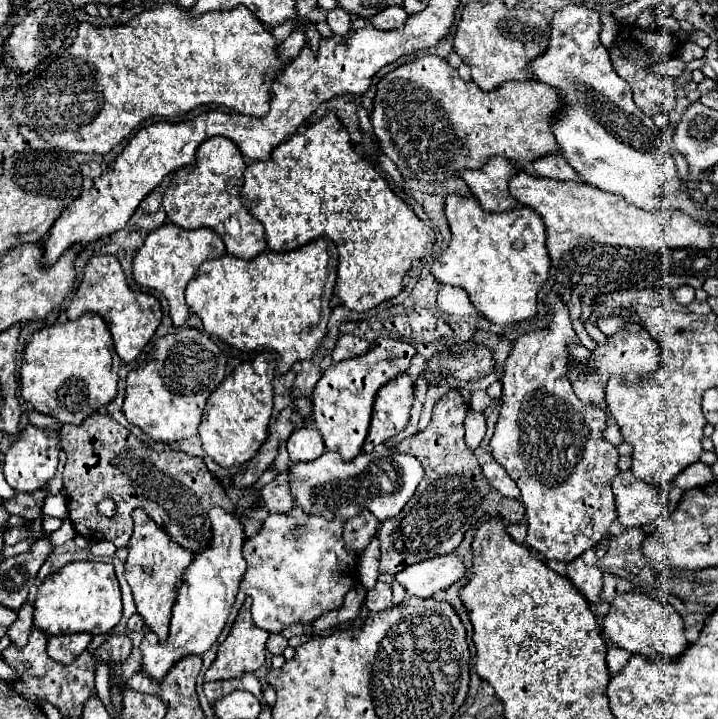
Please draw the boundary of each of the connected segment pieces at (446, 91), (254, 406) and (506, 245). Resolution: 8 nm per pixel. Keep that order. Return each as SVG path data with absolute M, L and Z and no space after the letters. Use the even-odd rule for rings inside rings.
M418 56L416 60L392 70L380 80L370 120L380 148L398 166L404 178L438 182L444 178L456 178L464 168L478 170L492 156L508 158L514 162L534 162L544 158L548 150L560 154L560 146L552 134L552 122L562 108L564 102L560 100L560 94L556 94L556 88L548 84L504 82L498 90L484 92L472 80L462 80L456 68L452 68L446 60L438 56Z
M264 350L256 358L236 366L208 398L198 436L204 452L222 468L242 466L256 454L264 438L268 438L268 422L272 416L274 396L272 392L274 368L276 368L274 352Z
M450 194L446 198L444 212L448 218L448 226L452 230L452 242L434 260L432 276L440 284L464 288L474 308L494 324L506 326L512 322L532 318L536 314L538 290L546 282L550 268L550 258L546 250L546 228L544 222L538 218L538 214L524 206L502 214L488 214L482 210L480 202L474 196L460 196L460 194Z

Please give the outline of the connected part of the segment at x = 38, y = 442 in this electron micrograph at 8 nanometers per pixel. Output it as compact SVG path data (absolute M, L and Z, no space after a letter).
M26 426L16 438L16 442L8 448L6 458L2 462L2 472L8 484L16 492L32 492L38 490L40 486L46 486L52 480L58 466L58 452L60 452L58 444L60 444L60 436L56 430Z

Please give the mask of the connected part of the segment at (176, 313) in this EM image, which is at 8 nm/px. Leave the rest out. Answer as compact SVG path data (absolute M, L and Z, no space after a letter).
M166 222L164 226L152 230L146 236L144 246L136 252L134 256L134 280L138 286L144 288L154 288L158 292L162 292L168 298L170 304L170 316L174 326L182 326L186 322L186 318L190 316L190 310L186 306L184 300L184 290L186 284L190 282L190 278L196 274L198 266L210 258L220 258L226 254L224 242L222 238L210 230L210 228L198 228L198 230L184 230L172 222Z

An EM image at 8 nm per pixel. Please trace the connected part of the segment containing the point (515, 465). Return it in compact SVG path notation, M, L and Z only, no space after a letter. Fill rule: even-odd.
M548 292L544 296L544 304L552 312L548 328L526 332L516 338L512 352L506 358L502 376L502 408L490 448L494 460L506 468L510 478L522 490L520 498L528 516L526 544L540 552L546 560L554 558L568 564L584 550L594 548L600 540L604 540L610 534L610 524L618 518L610 482L616 474L620 474L620 456L616 448L602 436L606 430L606 412L594 404L584 404L572 390L572 378L568 374L572 358L568 354L568 344L580 344L580 340L572 328L568 306L556 292Z

